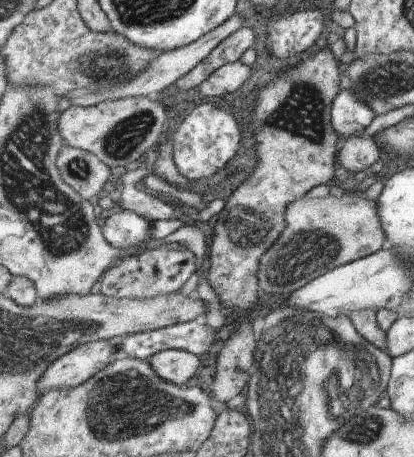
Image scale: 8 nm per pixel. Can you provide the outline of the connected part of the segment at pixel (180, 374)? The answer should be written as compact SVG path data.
M168 349L155 354L149 361L155 371L172 384L186 386L199 373L201 359L194 353Z

